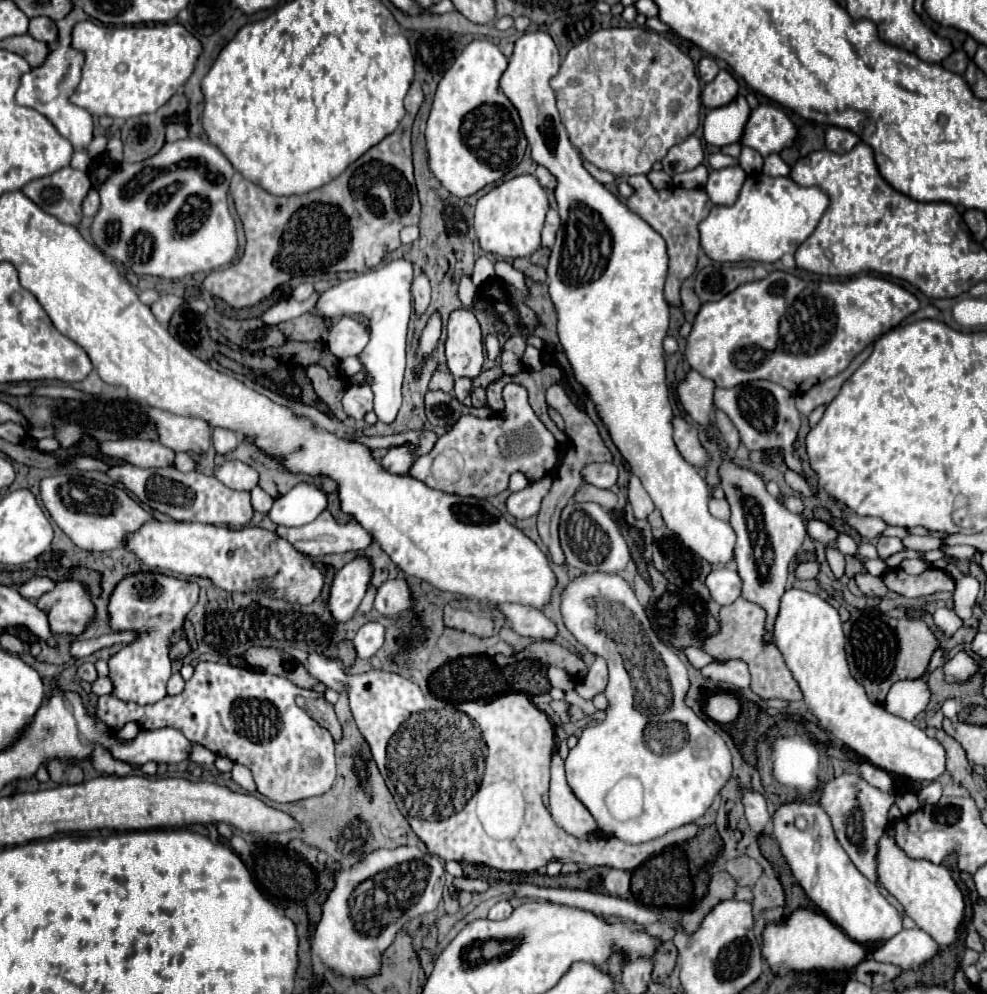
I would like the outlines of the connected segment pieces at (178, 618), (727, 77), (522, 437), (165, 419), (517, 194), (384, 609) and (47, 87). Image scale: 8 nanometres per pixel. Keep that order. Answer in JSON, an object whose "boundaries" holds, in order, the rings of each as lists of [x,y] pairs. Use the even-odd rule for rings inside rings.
{"boundaries":[[[[137,573],[119,583],[109,603],[111,625],[123,631],[139,631],[139,639],[135,639],[131,645],[127,645],[109,659],[113,697],[121,701],[149,705],[161,701],[167,695],[165,687],[171,677],[169,639],[173,637],[173,631],[183,627],[183,619],[197,603],[197,597],[199,585],[195,581],[183,581],[167,575]]],[[[719,71],[719,75],[705,85],[703,93],[701,93],[701,101],[707,109],[715,109],[715,107],[723,107],[729,105],[735,97],[737,97],[737,81],[733,79],[733,75],[729,71]]],[[[509,383],[503,389],[503,397],[505,397],[505,411],[487,417],[487,419],[463,415],[463,419],[459,419],[461,423],[455,423],[455,427],[451,427],[451,431],[441,435],[427,455],[421,455],[419,459],[413,461],[407,475],[423,481],[431,489],[487,499],[487,497],[495,497],[501,491],[505,491],[509,485],[509,477],[515,471],[521,471],[531,483],[539,481],[549,471],[553,471],[557,465],[557,441],[551,435],[551,431],[547,431],[547,427],[533,413],[533,409],[527,401],[525,389],[515,383],[513,385]],[[443,449],[457,449],[459,453],[463,453],[463,457],[467,457],[465,459],[467,461],[465,477],[461,477],[461,481],[457,481],[453,485],[439,485],[431,477],[431,463],[433,463],[435,455],[439,455]]],[[[155,407],[147,409],[149,419],[155,423],[159,441],[173,451],[189,451],[189,453],[205,453],[211,441],[211,427],[207,421],[197,417],[173,415]]],[[[519,175],[493,187],[475,205],[475,233],[481,249],[503,259],[533,255],[541,247],[541,227],[548,211],[547,193],[533,175]]],[[[389,579],[377,589],[373,603],[375,611],[383,617],[397,617],[407,607],[407,583],[405,579]]],[[[57,43],[49,45],[51,53],[47,61],[41,67],[31,69],[31,73],[23,75],[21,87],[17,91],[17,103],[25,107],[33,107],[45,117],[51,119],[51,123],[57,127],[57,131],[71,141],[75,151],[85,151],[89,143],[93,141],[93,117],[89,111],[83,111],[83,107],[75,107],[69,103],[71,91],[77,87],[81,79],[81,67],[83,67],[83,53],[75,51],[73,47],[65,45],[59,47]]]]}

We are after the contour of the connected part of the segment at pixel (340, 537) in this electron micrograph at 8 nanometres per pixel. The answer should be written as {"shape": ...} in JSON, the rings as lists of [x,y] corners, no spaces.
{"shape":[[[323,511],[313,523],[303,527],[279,527],[277,535],[289,541],[299,553],[305,553],[307,557],[361,551],[373,543],[373,535],[367,533],[357,521],[337,523],[329,511]]]}

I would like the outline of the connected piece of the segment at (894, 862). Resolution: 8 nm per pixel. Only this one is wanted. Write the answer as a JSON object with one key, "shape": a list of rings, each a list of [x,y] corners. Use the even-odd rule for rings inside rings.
{"shape":[[[893,827],[885,829],[883,839],[879,841],[879,881],[905,907],[907,915],[917,923],[919,929],[927,931],[941,947],[953,945],[965,917],[965,901],[961,889],[953,881],[949,869],[923,859],[909,859],[903,855],[903,851],[899,851],[899,847],[895,847],[891,835]]]}

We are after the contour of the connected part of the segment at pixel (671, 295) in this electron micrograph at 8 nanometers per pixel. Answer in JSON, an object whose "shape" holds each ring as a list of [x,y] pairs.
{"shape":[[[633,175],[629,179],[629,185],[635,187],[635,193],[627,199],[627,207],[635,211],[639,217],[643,217],[659,235],[667,241],[669,251],[669,275],[665,283],[665,299],[669,305],[679,307],[679,291],[687,277],[693,275],[697,265],[697,251],[699,251],[699,231],[697,225],[709,215],[713,203],[709,195],[703,189],[683,189],[683,187],[669,187],[663,191],[657,191],[651,187],[645,175]]]}

